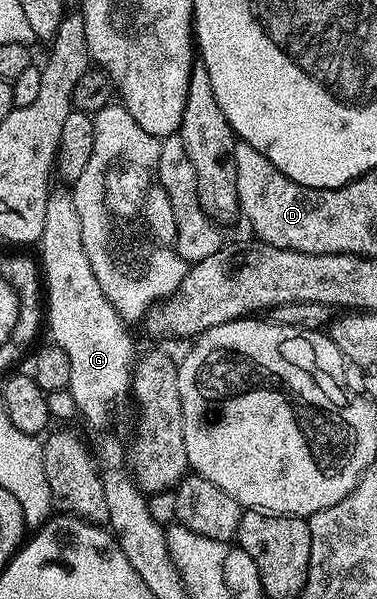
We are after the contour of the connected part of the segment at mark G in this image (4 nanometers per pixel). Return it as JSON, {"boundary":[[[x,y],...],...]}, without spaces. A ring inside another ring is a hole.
{"boundary":[[[52,191],[47,197],[45,210],[45,230],[38,242],[43,248],[41,259],[41,276],[45,281],[45,324],[51,327],[50,339],[65,354],[69,354],[69,389],[78,408],[78,415],[88,420],[95,428],[103,428],[111,420],[111,411],[115,404],[123,400],[123,395],[131,392],[131,378],[137,363],[137,351],[131,341],[128,325],[117,314],[117,310],[105,298],[105,290],[97,283],[97,274],[89,266],[85,246],[81,242],[81,218],[77,214],[74,195],[70,191]]]}

